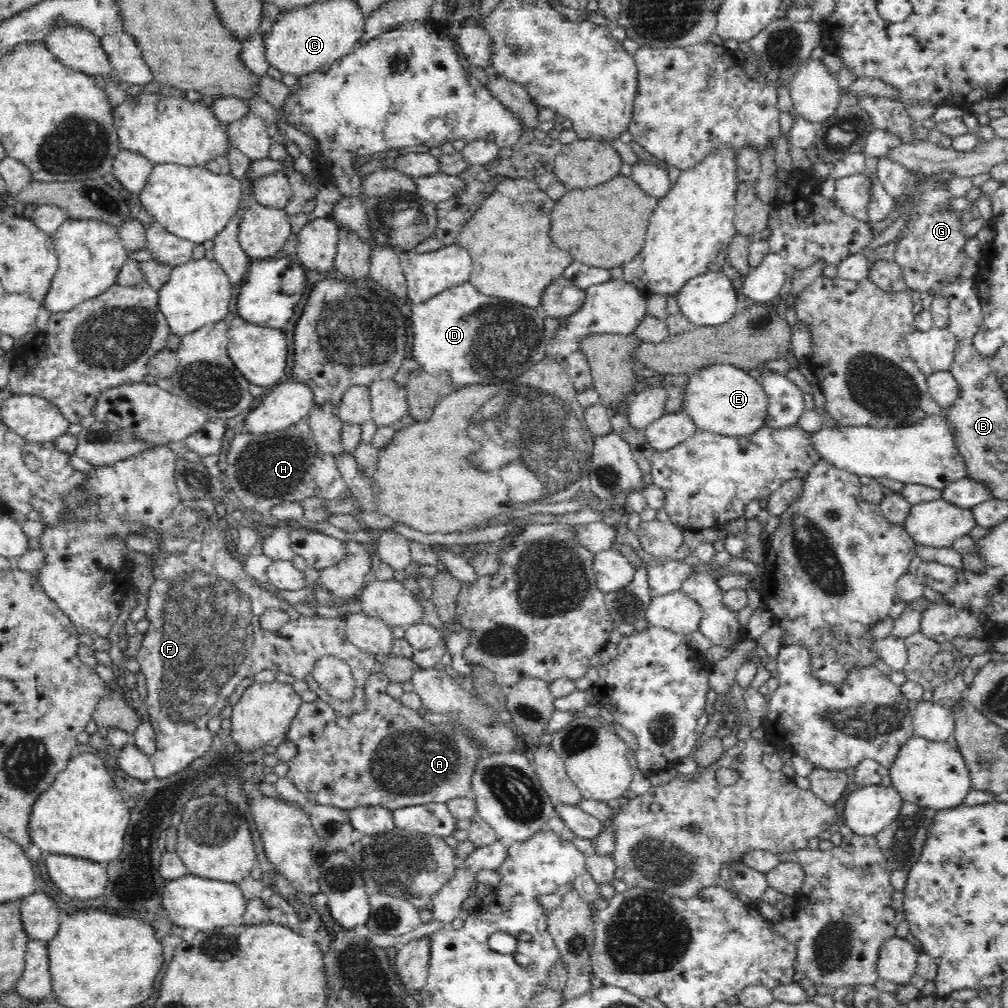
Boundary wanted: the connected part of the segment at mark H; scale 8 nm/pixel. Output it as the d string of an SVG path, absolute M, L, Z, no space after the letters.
M309 416L286 430L262 434L250 431L239 433L231 444L227 453L227 465L235 466L240 484L256 496L301 504L311 497L319 497L325 502L349 497L347 483L338 469L335 457L323 454L317 447L310 430Z

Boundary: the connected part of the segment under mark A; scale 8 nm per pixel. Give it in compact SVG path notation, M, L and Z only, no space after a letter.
M381 671L380 673L374 673L370 676L370 680L366 682L366 695L368 695L368 710L362 712L362 714L352 714L352 716L336 716L334 709L326 704L323 700L320 700L319 697L312 702L303 702L296 714L294 720L289 726L289 731L286 734L292 743L294 743L298 752L288 762L289 770L287 772L287 777L300 789L300 792L304 793L308 799L310 799L310 804L313 805L330 805L335 806L341 809L348 810L349 812L358 808L358 806L368 806L376 807L380 806L386 808L390 811L396 809L404 808L405 806L416 806L421 804L428 803L446 803L451 798L456 798L459 796L473 796L474 789L472 789L472 776L476 772L477 767L480 765L480 762L483 760L484 756L487 755L480 742L476 738L470 735L470 731L462 725L453 724L453 722L444 721L443 723L432 724L428 722L426 718L417 710L413 710L408 706L402 704L402 700L397 698L394 691L389 689L390 680L389 678Z

